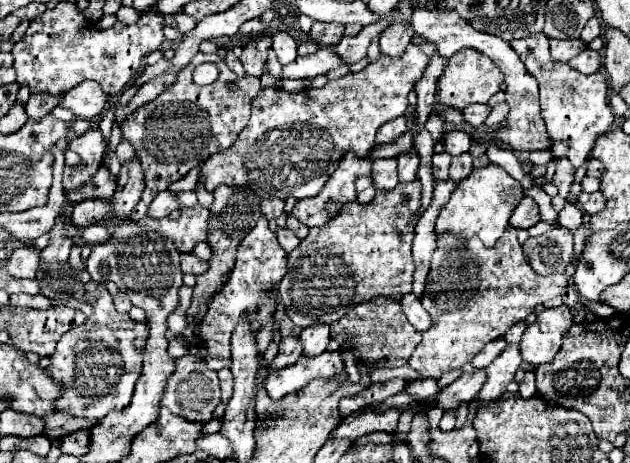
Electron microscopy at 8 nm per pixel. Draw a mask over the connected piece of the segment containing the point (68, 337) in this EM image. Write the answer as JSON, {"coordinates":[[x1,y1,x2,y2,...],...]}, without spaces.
{"coordinates":[[84,283,84,295,92,305,92,315,80,327,62,335,56,351,48,357,50,367,46,371,62,387,60,397,76,397,76,417,100,421,110,411,122,411,130,405,134,385,142,375,142,351,148,327,132,321,126,313,118,313,104,283]]}

